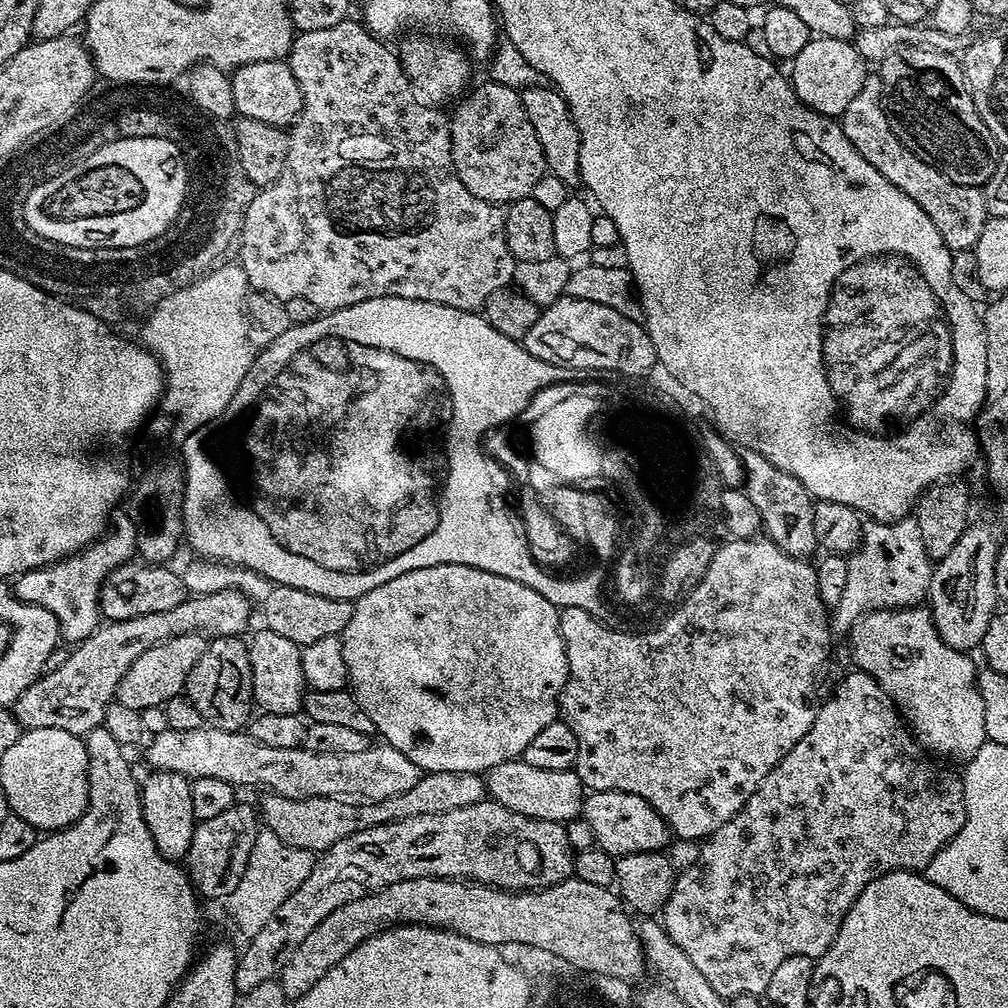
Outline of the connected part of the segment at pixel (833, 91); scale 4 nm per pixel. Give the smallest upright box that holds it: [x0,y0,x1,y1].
[790,36,866,118]

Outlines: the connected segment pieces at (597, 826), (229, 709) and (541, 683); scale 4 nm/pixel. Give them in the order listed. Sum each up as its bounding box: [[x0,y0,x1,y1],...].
[[582,791,670,858],[184,636,254,732],[342,564,568,773]]

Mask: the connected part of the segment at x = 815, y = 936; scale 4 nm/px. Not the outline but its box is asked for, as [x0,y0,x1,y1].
[664,670,966,998]

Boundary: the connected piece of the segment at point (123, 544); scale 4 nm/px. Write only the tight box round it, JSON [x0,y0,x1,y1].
[10,540,136,642]

